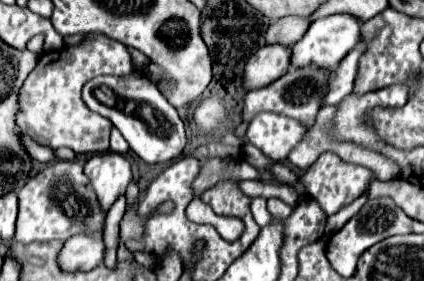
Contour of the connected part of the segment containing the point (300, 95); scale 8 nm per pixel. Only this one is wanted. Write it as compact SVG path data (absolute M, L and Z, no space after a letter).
M289 68L289 72L283 74L279 80L275 80L273 84L265 86L261 90L247 92L247 96L243 100L243 110L241 110L243 122L251 122L253 116L257 116L259 112L277 112L281 116L291 116L293 120L299 120L299 124L311 126L315 122L317 110L321 108L321 98L327 92L327 76L329 76L329 70Z

